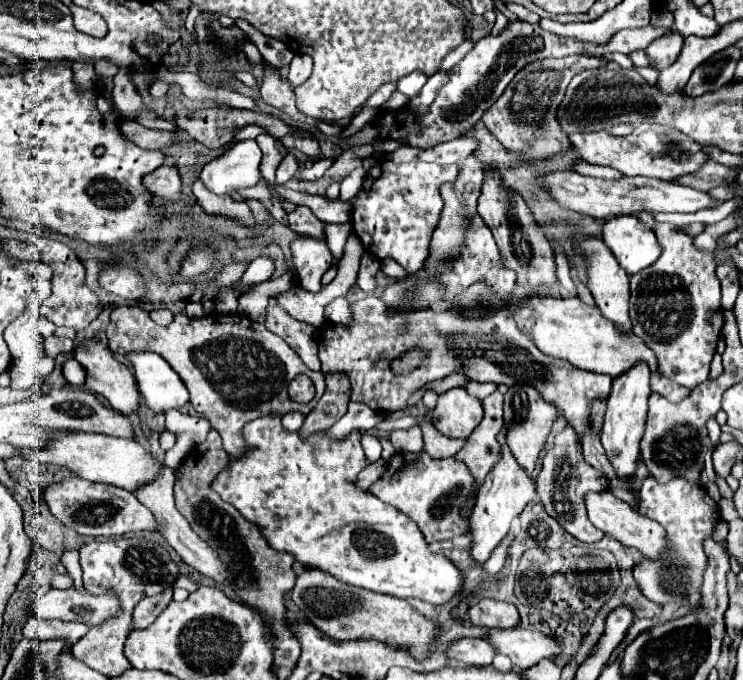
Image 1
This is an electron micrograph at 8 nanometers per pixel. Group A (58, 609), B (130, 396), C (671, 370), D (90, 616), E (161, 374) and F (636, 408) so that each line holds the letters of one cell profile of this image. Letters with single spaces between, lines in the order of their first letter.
A D
B
C
E
F

